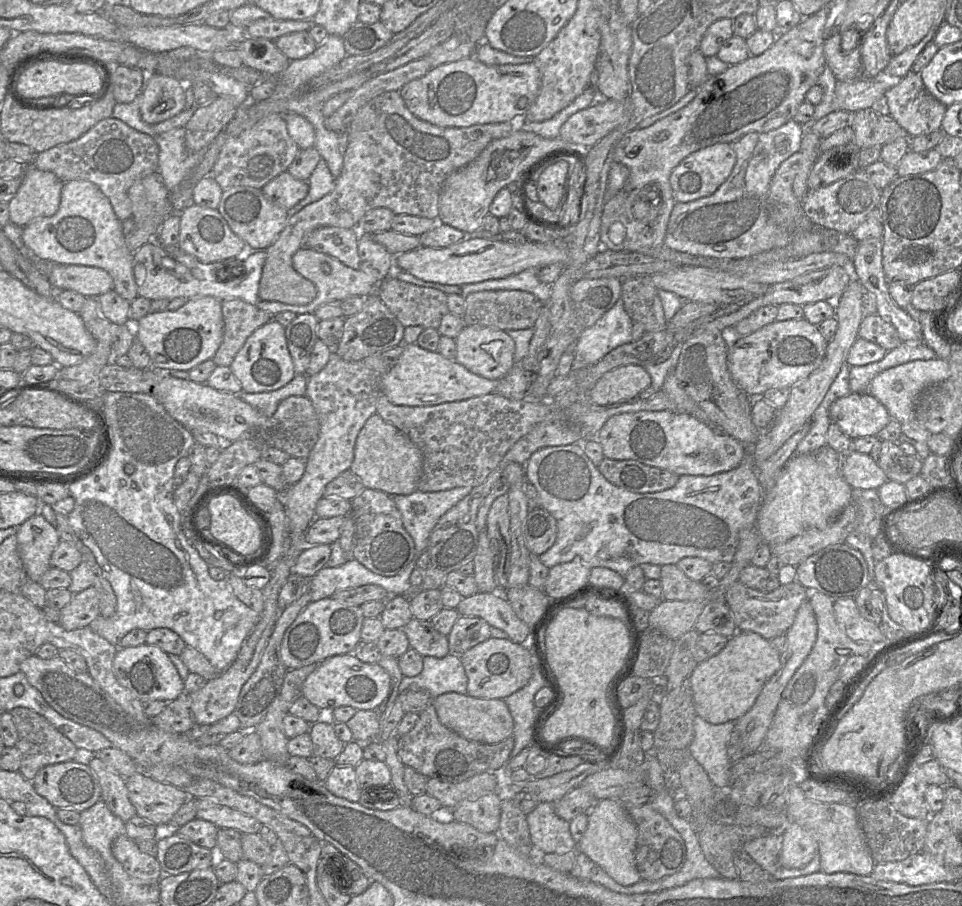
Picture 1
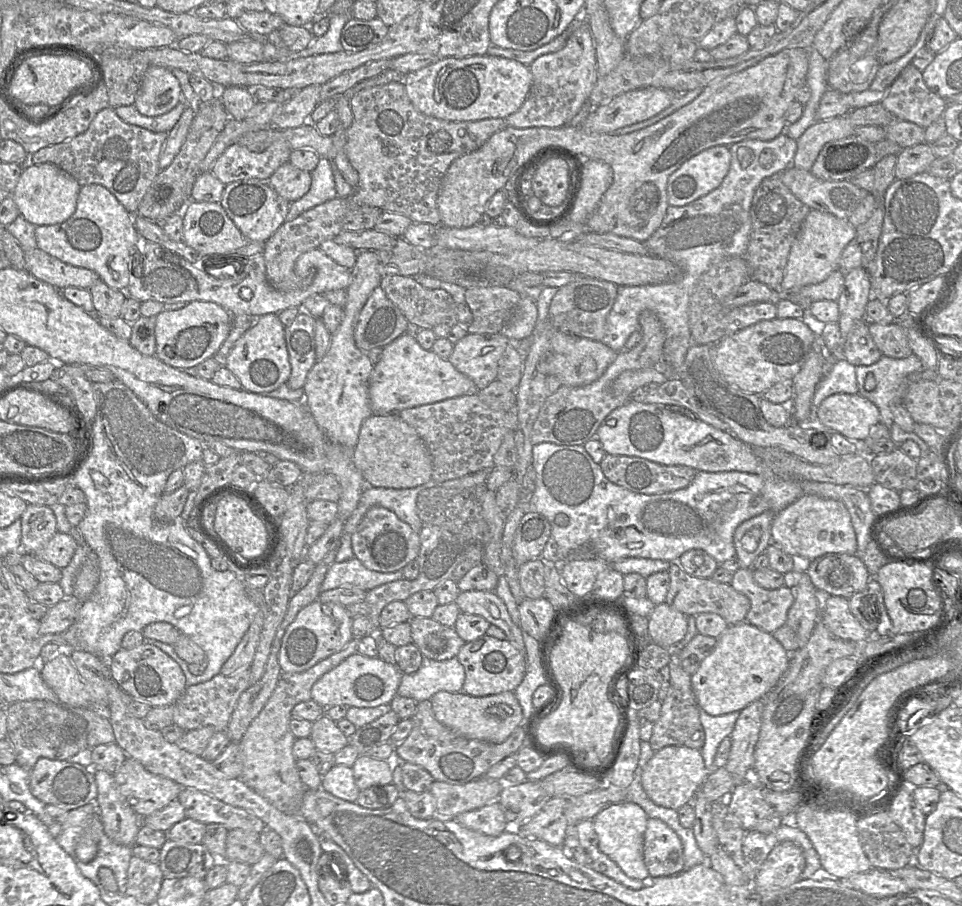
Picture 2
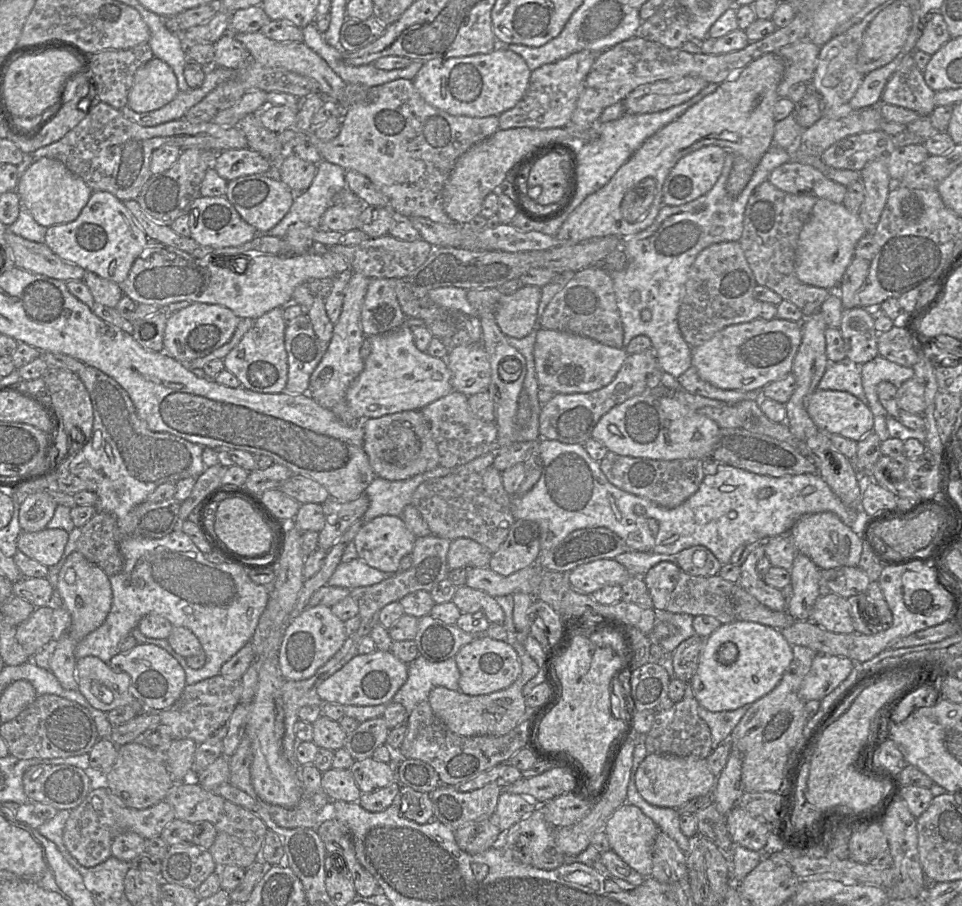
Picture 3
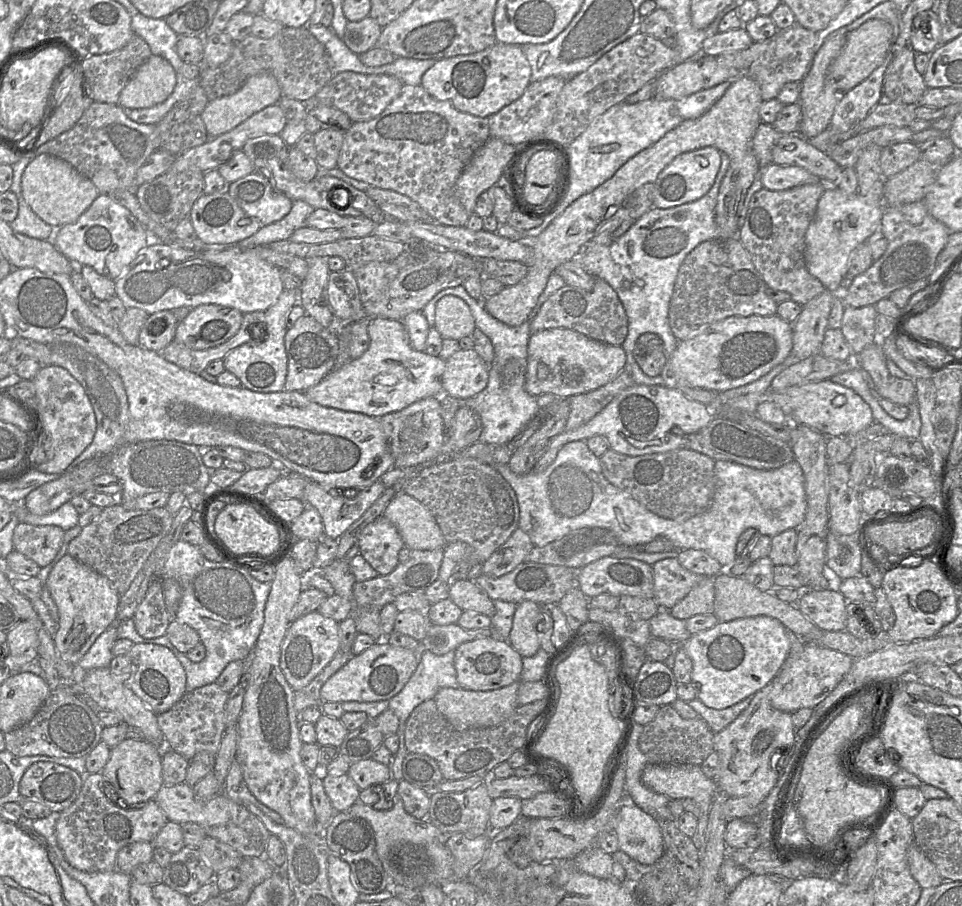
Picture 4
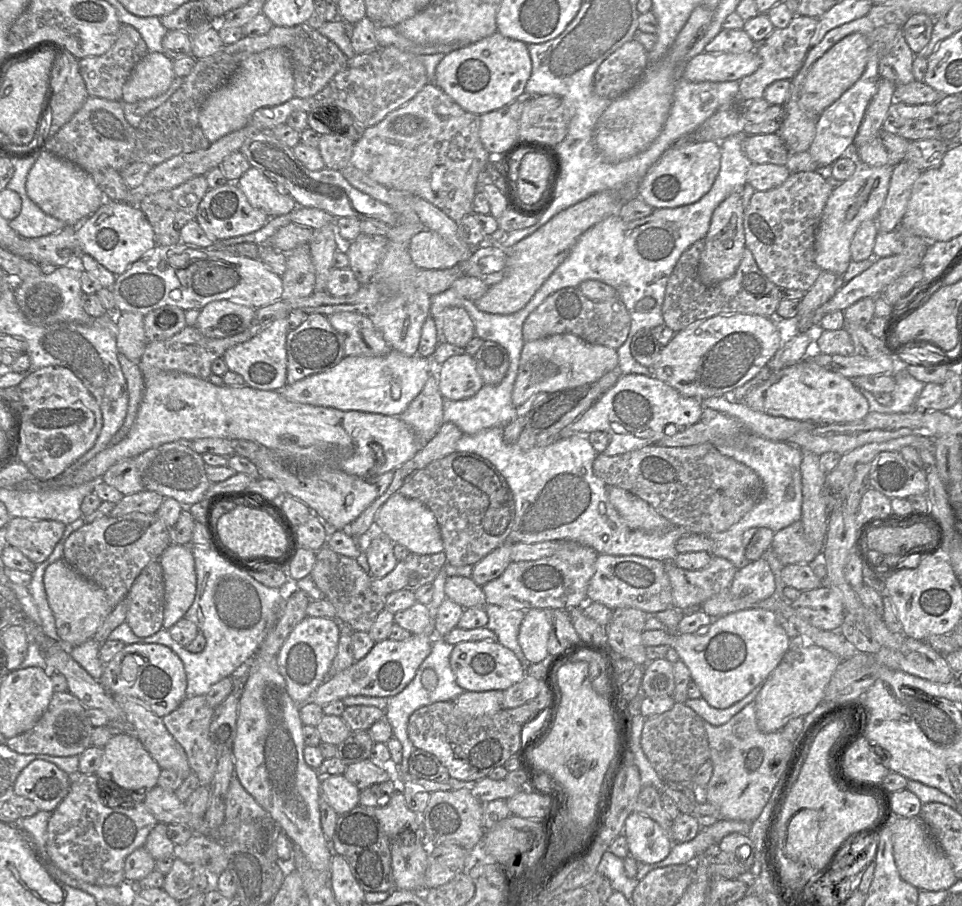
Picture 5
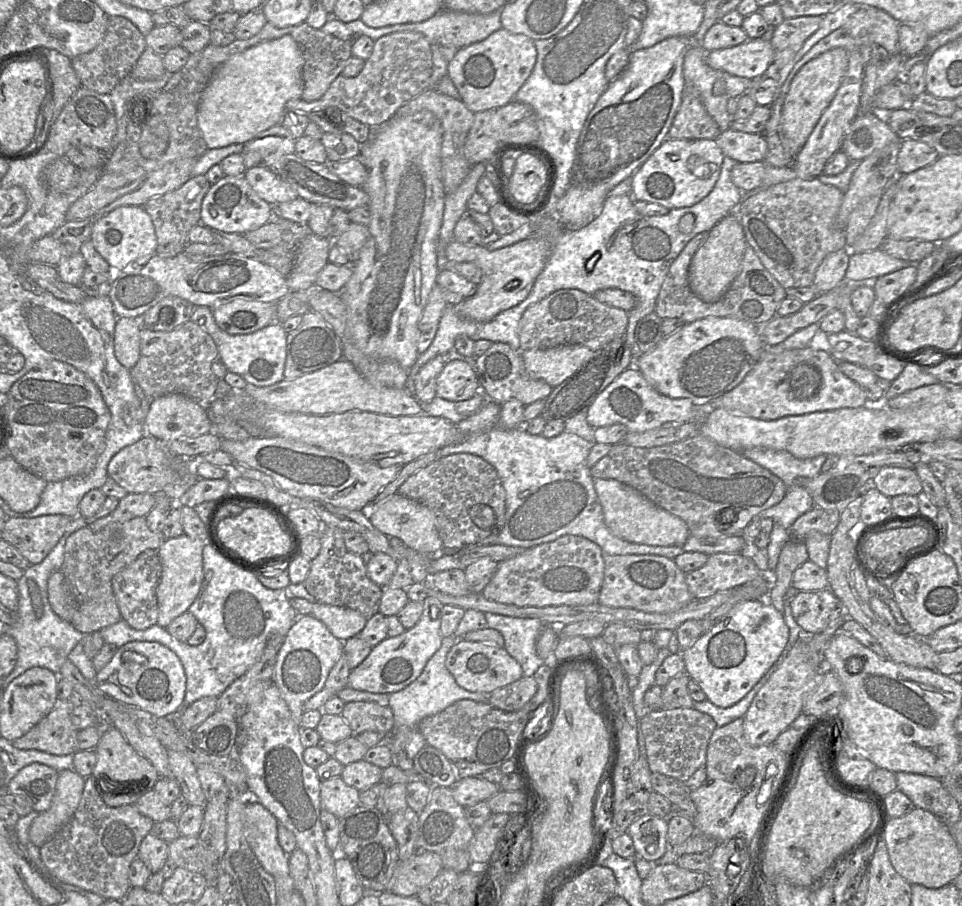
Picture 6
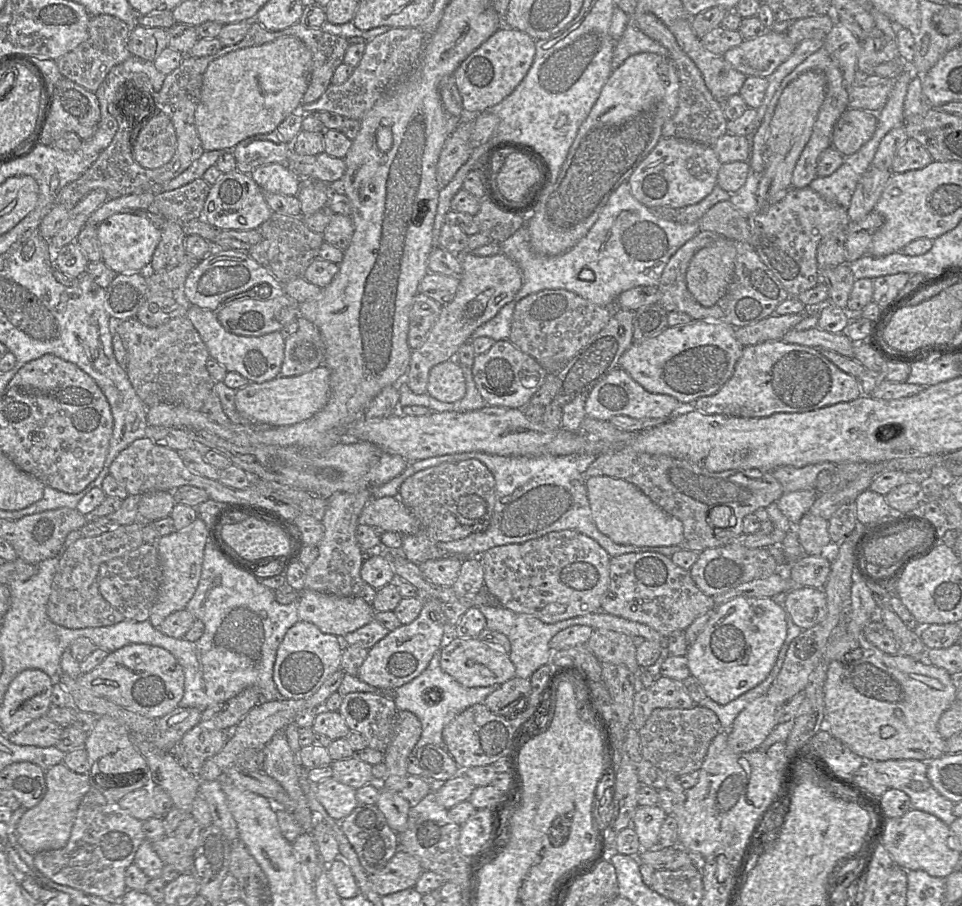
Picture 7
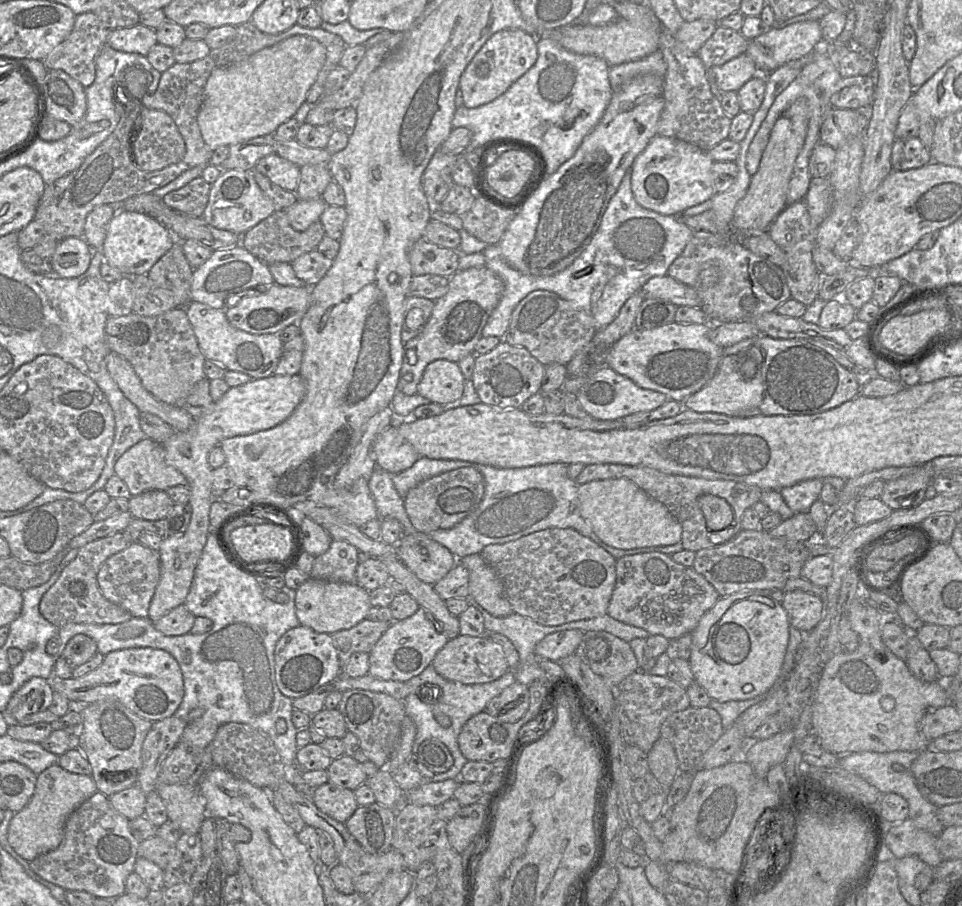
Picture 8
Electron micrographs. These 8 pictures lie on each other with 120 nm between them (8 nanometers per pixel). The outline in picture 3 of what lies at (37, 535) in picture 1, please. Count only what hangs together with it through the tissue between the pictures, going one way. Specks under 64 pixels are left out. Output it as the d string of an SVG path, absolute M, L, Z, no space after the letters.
M45 491L28 495L21 504L19 525L24 532L44 530L54 516L56 501Z

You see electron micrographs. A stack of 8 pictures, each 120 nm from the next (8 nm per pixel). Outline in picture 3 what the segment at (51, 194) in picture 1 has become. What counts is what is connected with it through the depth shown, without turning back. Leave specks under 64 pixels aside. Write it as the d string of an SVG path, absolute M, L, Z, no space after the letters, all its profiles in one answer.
M43 157L32 163L19 178L16 193L35 221L46 228L74 221L89 201L92 189L61 161Z

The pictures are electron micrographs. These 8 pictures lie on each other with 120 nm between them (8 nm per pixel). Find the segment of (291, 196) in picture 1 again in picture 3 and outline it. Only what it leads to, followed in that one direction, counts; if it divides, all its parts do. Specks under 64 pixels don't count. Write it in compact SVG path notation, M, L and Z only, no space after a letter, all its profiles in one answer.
M285 153L277 178L283 182L294 194L305 191L312 183L317 164L305 161L294 153Z

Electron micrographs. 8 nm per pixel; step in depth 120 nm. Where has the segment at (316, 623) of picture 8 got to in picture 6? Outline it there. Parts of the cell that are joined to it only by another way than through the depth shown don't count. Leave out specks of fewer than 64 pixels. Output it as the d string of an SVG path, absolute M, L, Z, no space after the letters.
M319 602L313 604L311 615L323 622L333 636L341 641L357 636L367 622L356 610Z

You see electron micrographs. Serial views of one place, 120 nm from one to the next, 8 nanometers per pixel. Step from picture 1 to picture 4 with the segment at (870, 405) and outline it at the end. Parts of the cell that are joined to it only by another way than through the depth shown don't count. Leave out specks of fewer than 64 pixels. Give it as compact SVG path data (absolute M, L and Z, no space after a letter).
M831 379L792 386L782 392L768 392L768 398L786 414L786 420L806 425L829 436L854 436L872 423L869 405L852 389Z

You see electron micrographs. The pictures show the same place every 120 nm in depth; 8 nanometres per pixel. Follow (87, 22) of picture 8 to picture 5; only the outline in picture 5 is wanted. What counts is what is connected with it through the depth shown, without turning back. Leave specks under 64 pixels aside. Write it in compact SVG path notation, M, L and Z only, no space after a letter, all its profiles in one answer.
M120 24L114 45L103 55L79 60L78 68L90 97L120 101L122 88L135 66L149 53L140 33L130 25Z

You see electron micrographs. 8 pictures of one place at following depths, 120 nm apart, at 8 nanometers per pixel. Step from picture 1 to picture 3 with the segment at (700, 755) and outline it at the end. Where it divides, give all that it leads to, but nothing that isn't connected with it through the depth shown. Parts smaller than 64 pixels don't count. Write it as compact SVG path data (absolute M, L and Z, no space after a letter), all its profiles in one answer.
M746 704L736 710L711 712L704 707L698 707L699 716L708 724L712 737L712 750L719 744L729 740L733 729L737 726L750 705Z

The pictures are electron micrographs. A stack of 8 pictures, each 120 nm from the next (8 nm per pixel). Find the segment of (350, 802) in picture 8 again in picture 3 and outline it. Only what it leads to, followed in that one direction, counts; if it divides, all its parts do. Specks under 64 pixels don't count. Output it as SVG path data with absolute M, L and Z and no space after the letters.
M350 770L324 772L322 787L331 801L358 802L362 794Z

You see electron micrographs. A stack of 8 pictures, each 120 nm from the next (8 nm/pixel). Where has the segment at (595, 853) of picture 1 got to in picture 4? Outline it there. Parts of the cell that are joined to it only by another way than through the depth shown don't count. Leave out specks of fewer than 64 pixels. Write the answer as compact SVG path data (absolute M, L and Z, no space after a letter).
M624 803L613 818L619 850L643 865L655 864L665 845L657 820L640 807Z

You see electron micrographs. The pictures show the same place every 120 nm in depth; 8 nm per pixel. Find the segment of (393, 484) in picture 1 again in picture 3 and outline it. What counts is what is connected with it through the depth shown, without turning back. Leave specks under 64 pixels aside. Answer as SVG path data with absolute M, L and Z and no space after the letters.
M407 410L363 421L363 447L376 477L406 480L439 465L437 444L420 410Z

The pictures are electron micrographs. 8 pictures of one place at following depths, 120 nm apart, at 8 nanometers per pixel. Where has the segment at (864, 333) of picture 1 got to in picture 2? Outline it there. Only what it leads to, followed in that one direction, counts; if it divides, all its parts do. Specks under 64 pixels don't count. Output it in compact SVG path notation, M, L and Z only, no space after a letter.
M898 321L887 325L868 323L870 335L882 355L906 358L912 354L908 339Z

